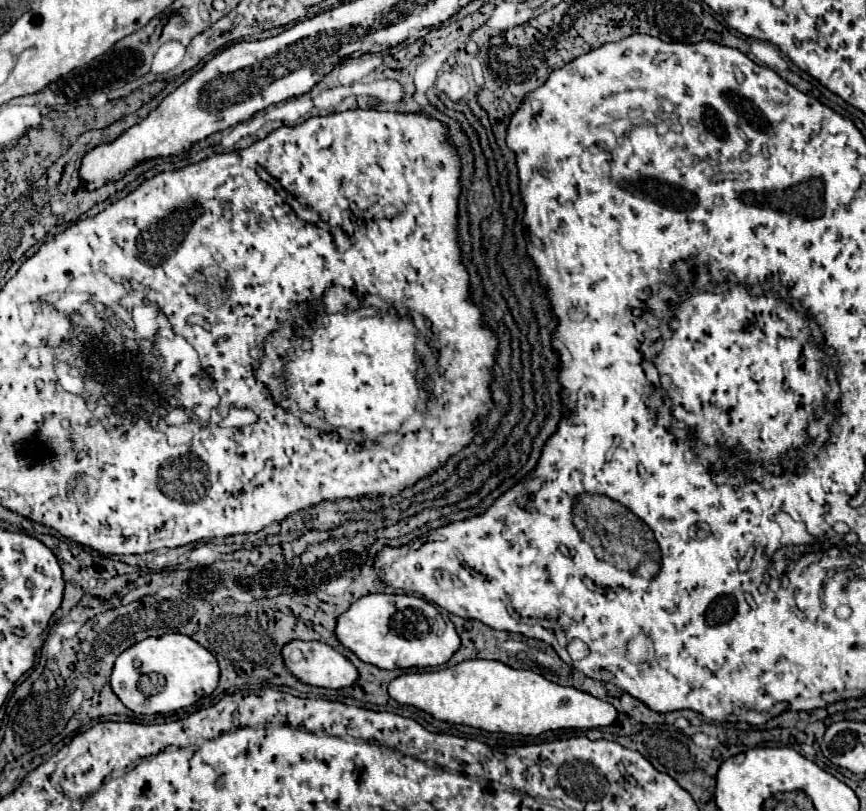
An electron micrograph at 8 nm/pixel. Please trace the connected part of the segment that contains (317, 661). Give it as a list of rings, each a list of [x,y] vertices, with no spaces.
[[[293,641],[293,643],[289,643],[289,647],[285,647],[283,659],[285,659],[285,665],[289,667],[289,671],[293,671],[293,675],[307,685],[343,689],[343,687],[355,685],[355,681],[359,679],[359,671],[355,669],[355,665],[345,655],[341,655],[339,651],[335,651],[333,647],[329,647],[321,641]]]

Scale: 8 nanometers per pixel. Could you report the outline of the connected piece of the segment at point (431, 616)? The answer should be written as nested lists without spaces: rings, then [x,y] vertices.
[[[375,593],[361,597],[339,617],[335,631],[339,641],[363,663],[379,669],[437,667],[447,663],[461,645],[453,623],[441,627],[437,607],[415,595]]]

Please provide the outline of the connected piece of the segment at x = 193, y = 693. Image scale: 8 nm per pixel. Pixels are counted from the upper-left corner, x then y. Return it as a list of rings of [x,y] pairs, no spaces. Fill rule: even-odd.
[[[169,633],[163,637],[149,637],[123,651],[111,675],[111,687],[125,707],[135,713],[171,713],[193,705],[205,695],[211,695],[219,683],[217,659],[181,633]],[[133,659],[141,659],[141,673],[133,669]]]

